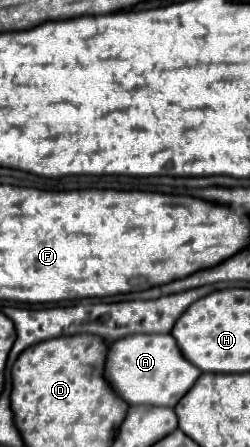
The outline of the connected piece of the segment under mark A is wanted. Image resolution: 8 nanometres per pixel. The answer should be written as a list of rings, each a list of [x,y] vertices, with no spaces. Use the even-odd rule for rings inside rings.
[[[136,334],[120,338],[110,344],[110,352],[106,356],[106,380],[130,406],[176,406],[176,402],[194,386],[200,374],[200,368],[192,366],[180,354],[176,340],[170,334]]]

